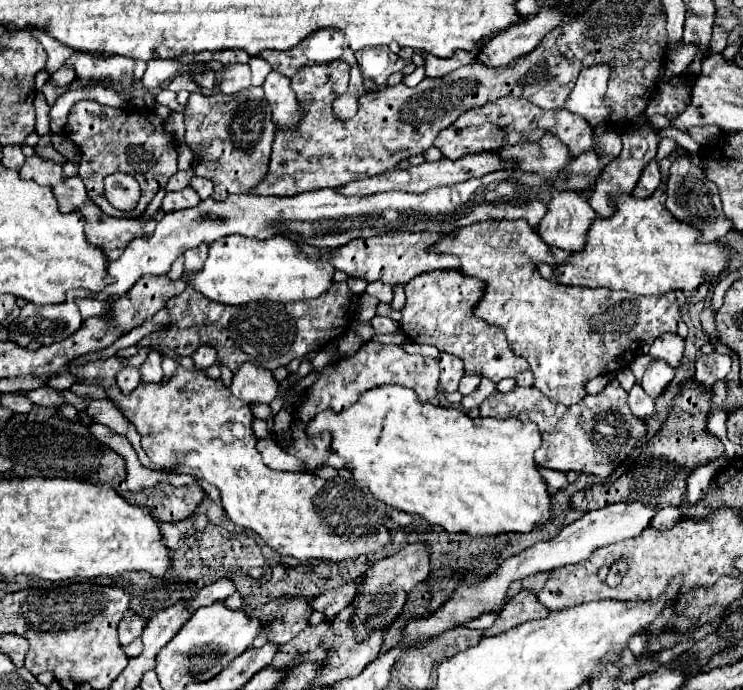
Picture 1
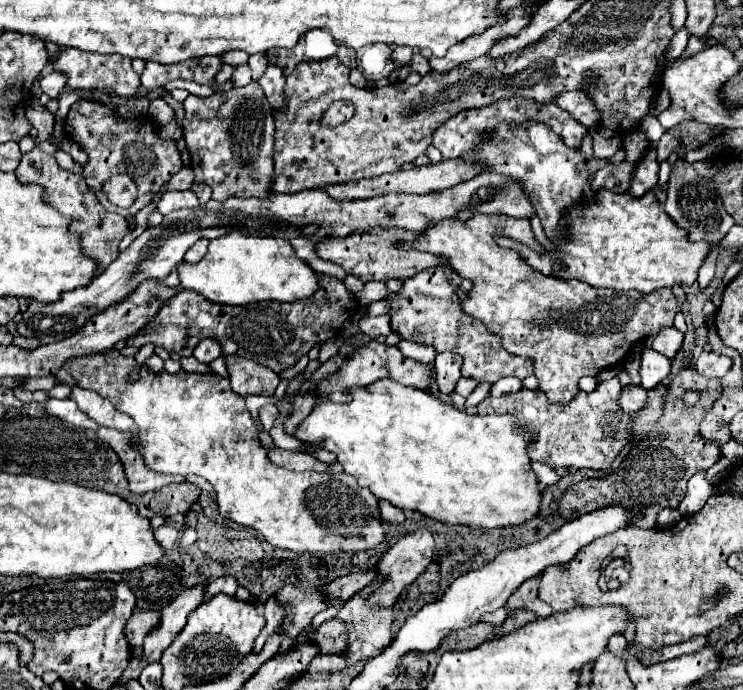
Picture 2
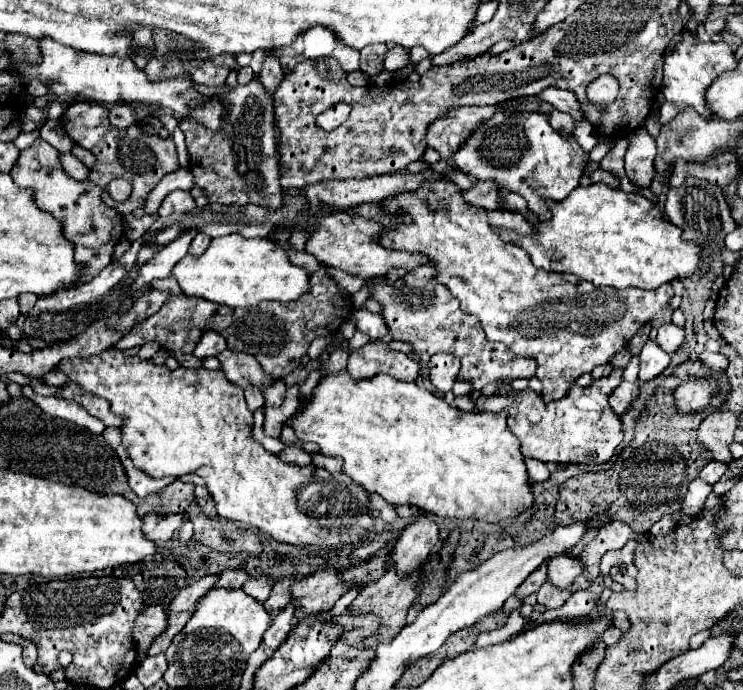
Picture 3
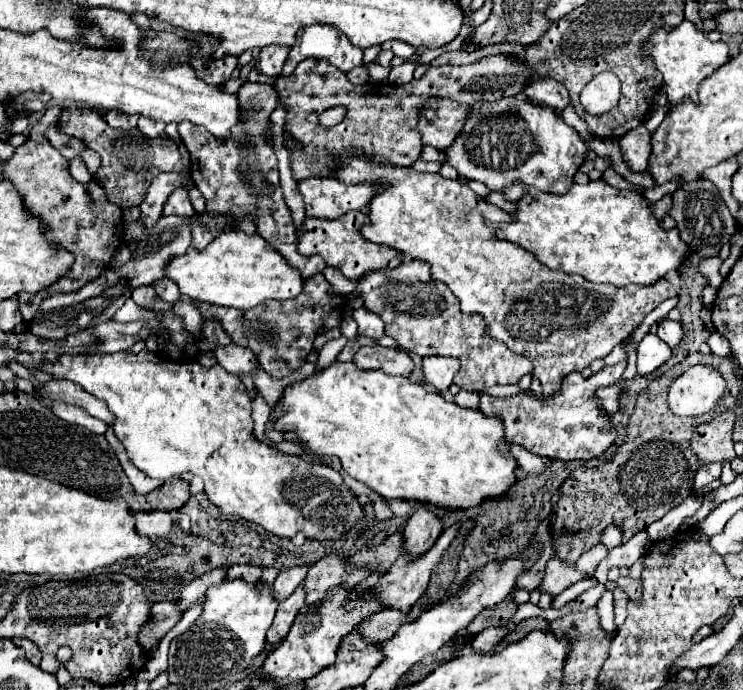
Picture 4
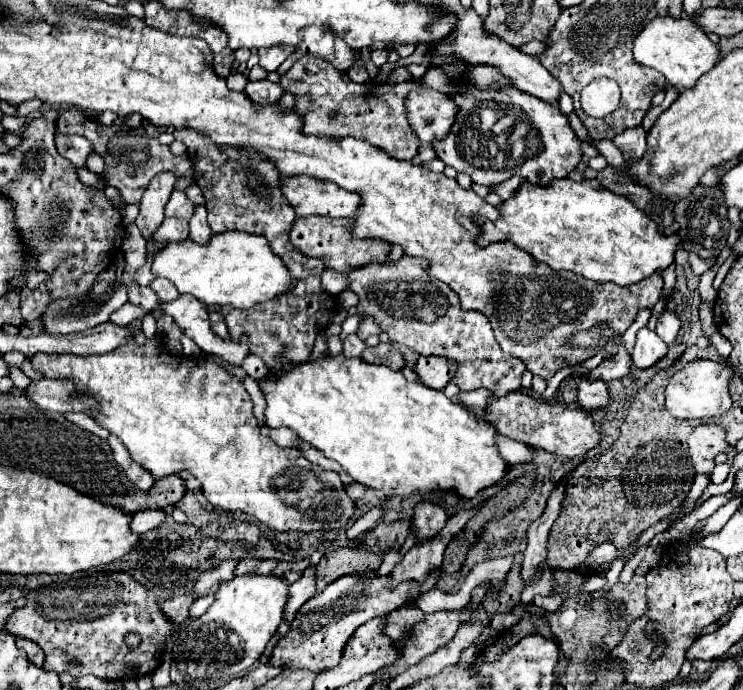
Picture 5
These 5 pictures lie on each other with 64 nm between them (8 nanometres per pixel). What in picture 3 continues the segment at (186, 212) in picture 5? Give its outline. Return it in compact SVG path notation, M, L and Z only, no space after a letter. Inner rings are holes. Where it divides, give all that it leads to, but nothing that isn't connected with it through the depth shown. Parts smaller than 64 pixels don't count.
M174 190L174 192L170 192L170 194L162 200L162 204L160 204L160 208L158 208L158 214L164 218L164 216L168 216L168 214L172 214L172 212L194 212L194 210L196 210L196 202L194 202L194 198L190 196L190 192Z

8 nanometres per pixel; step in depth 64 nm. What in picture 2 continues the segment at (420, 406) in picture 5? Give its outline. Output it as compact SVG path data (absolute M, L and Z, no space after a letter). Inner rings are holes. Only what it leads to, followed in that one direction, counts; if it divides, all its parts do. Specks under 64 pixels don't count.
M378 380L372 386L352 390L352 394L354 400L350 404L322 400L304 418L294 436L312 444L324 438L320 446L334 452L344 472L354 476L360 486L370 488L378 500L386 500L402 510L416 510L448 526L462 524L474 530L522 526L538 516L542 492L526 452L528 444L536 440L536 434L530 426L520 430L516 416L470 416L440 402L432 394L400 386L392 380Z

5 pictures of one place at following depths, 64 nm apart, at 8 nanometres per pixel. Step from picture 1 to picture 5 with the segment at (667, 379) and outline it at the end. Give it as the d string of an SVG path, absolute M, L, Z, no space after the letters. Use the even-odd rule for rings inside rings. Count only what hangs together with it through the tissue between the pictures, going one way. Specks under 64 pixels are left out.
M642 328L636 336L636 348L632 354L632 362L636 368L652 368L658 360L662 360L668 354L668 344L656 336L654 330Z

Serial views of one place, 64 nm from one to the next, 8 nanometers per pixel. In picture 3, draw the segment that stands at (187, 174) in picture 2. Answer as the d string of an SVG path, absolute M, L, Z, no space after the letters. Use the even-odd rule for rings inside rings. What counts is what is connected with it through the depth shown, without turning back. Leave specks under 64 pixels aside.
M180 168L168 176L164 176L164 180L160 180L160 184L150 192L148 200L146 200L146 206L144 210L148 214L154 214L158 212L158 206L160 202L164 200L164 196L172 190L190 190L194 186L194 178L192 178L192 172L188 168Z

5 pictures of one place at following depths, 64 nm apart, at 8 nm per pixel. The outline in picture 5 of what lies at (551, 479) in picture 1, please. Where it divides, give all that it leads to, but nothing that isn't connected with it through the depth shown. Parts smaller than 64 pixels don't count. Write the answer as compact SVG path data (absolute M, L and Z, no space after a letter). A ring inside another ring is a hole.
M498 436L498 446L500 446L500 454L510 464L526 464L526 462L534 460L534 454L532 454L532 450L526 444L508 440L506 436Z

